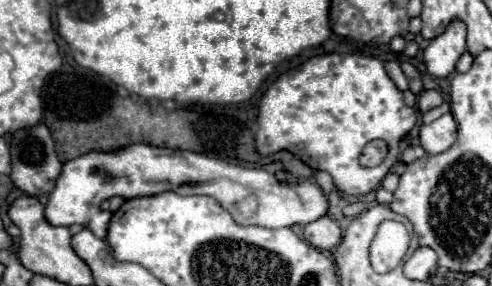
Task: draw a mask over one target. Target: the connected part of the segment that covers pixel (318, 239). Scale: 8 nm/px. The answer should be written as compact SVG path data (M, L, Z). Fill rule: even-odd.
M322 217L304 227L304 239L318 249L334 249L340 243L342 233L334 219Z

